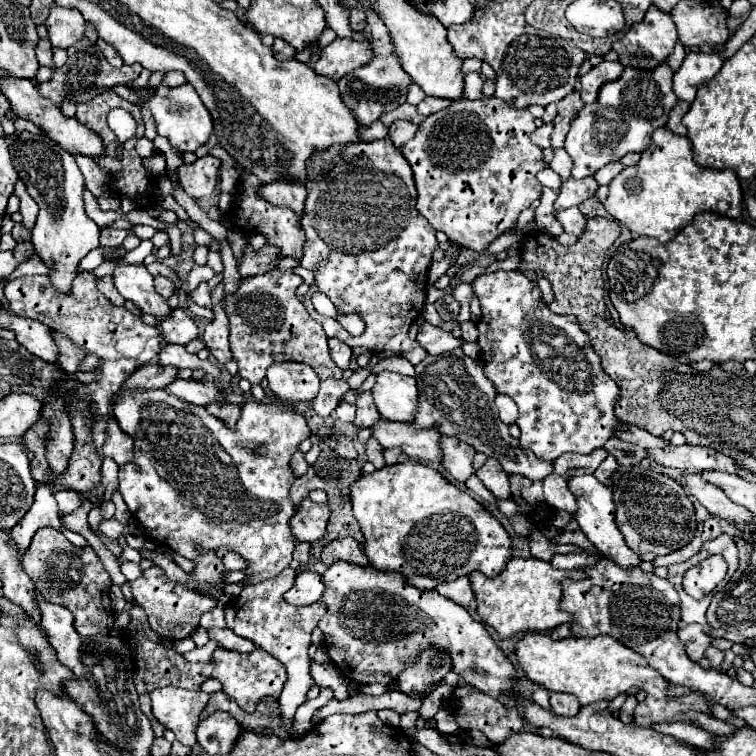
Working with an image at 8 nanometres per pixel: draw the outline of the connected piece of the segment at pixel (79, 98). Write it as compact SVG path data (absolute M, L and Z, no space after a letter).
M83 36L81 40L77 40L71 48L67 48L67 54L69 54L67 62L53 72L53 78L39 84L41 96L47 96L57 106L65 98L71 100L71 102L75 102L75 104L85 102L85 100L91 100L93 96L97 96L97 92L103 92L103 90L107 90L107 88L111 88L115 84L129 86L139 76L139 72L141 72L141 66L139 64L131 64L131 66L123 66L123 68L113 68L105 60L105 56L101 56L101 52L95 46L95 42L91 42L87 36Z

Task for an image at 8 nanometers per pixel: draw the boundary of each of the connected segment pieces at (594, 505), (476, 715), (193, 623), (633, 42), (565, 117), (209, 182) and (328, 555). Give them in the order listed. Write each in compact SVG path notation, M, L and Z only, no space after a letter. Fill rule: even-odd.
M583 474L583 476L575 476L567 480L569 492L573 492L575 500L577 500L577 512L573 514L573 518L579 522L579 528L583 530L583 534L607 556L611 558L615 564L619 564L621 568L633 568L637 566L641 560L639 556L625 544L613 514L615 514L615 504L611 500L611 488L603 486L593 474Z
M473 686L455 688L457 696L457 710L455 716L459 728L481 730L491 742L501 744L509 736L523 730L523 716L517 708L507 708L501 702L493 700L487 694L481 694ZM461 714L461 716L459 716Z
M153 566L153 568L145 570L141 578L133 580L131 582L131 592L133 592L135 604L139 604L145 610L151 628L157 634L161 634L169 640L181 640L181 638L191 636L191 632L197 630L197 626L199 626L199 618L205 612L209 612L217 606L217 602L213 598L197 594L193 584L171 582L159 566Z
M651 6L641 22L633 24L621 40L613 42L613 50L619 54L619 62L623 66L649 70L649 68L655 68L657 64L661 64L673 52L675 42L677 42L677 26L673 22L673 16L659 10L657 6Z
M571 92L563 100L559 100L559 104L557 104L557 116L553 120L553 126L555 126L555 132L551 136L551 146L553 148L561 148L563 146L565 136L569 132L571 118L581 110L581 106L583 106L583 100L581 100L579 92Z
M211 154L199 158L193 164L181 164L179 180L181 180L183 190L195 200L211 196L211 192L215 190L215 184L217 184L219 166L221 166L221 160Z
M351 536L337 538L321 550L321 562L323 564L335 564L339 560L347 560L355 566L369 566L369 560L367 560L361 544Z

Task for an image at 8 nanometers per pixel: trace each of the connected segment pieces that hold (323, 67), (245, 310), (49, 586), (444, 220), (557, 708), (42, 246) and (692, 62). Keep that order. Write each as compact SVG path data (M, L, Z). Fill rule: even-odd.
M337 38L327 48L323 48L321 58L313 64L313 70L319 76L327 76L339 82L345 74L361 68L373 60L369 44L361 44L349 38Z
M269 270L261 276L251 276L243 278L239 282L239 288L233 294L225 296L225 312L229 318L229 328L231 328L231 352L233 358L239 364L239 376L249 380L251 384L259 384L265 378L265 370L271 364L293 360L293 362L303 362L311 366L321 380L325 378L341 378L343 370L333 364L333 358L329 356L329 346L327 346L327 336L323 328L307 314L305 306L297 300L297 288L301 286L303 278L293 274L291 270Z
M41 528L31 540L31 546L23 556L23 564L25 564L25 572L35 582L35 588L41 590L41 594L49 602L71 608L75 616L75 628L81 636L109 634L115 620L107 594L107 588L111 586L111 578L103 570L91 546L75 548L59 530Z
M461 100L453 102L445 110L425 118L417 134L401 148L401 154L413 168L417 186L417 210L431 222L435 230L441 230L461 246L473 248L475 252L485 250L497 236L509 232L521 210L529 208L533 200L541 196L541 184L535 174L547 164L541 158L529 134L535 130L533 116L529 110L517 110L503 100Z
M555 692L555 694L551 694L549 704L551 704L551 710L561 716L575 716L581 708L579 700L573 694L557 694Z
M19 132L11 140L9 152L13 168L39 204L39 214L31 238L35 252L53 268L53 274L49 276L53 286L57 286L59 292L69 292L73 276L79 274L79 260L99 246L99 226L85 212L83 174L75 162L75 156L69 156L69 152L65 152L45 134Z
M691 50L673 76L673 92L677 98L693 102L697 90L721 70L723 62L725 58L719 52Z

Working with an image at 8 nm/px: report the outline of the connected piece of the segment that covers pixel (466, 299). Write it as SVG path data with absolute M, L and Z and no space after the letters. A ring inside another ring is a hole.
M455 286L453 296L459 300L461 308L465 306L465 312L463 312L463 314L465 314L465 320L461 320L461 322L467 322L467 320L469 320L469 316L471 316L469 304L471 304L471 298L473 298L473 288L471 288L471 286Z

